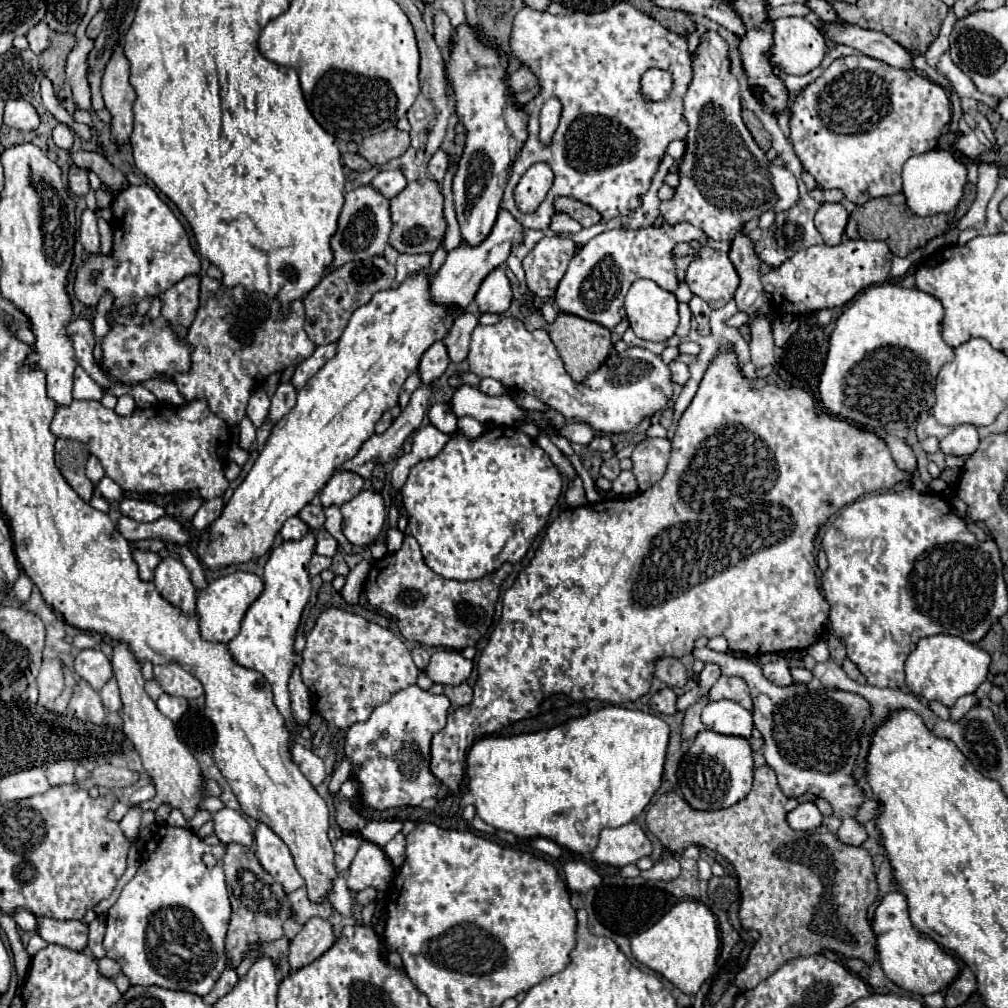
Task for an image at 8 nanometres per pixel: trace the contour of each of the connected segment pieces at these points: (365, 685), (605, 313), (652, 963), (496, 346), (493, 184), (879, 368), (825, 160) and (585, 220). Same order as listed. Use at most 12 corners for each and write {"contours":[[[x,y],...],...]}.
{"contours":[[[324,610],[300,670],[338,728],[416,684],[398,636]],[[688,222],[620,226],[572,258],[554,302],[614,328],[632,282],[678,288]],[[680,900],[632,938],[632,956],[684,994],[714,974],[720,940]],[[478,324],[470,372],[602,434],[672,398],[650,350],[612,354],[576,384],[544,330]],[[460,26],[446,74],[466,148],[452,188],[462,240],[492,232],[526,116],[506,60]],[[868,288],[836,320],[828,414],[900,432],[930,414],[942,304]],[[870,56],[790,102],[820,188],[864,204],[950,122],[946,90]],[[574,202],[568,208],[574,220],[584,228],[602,218],[594,208]]]}

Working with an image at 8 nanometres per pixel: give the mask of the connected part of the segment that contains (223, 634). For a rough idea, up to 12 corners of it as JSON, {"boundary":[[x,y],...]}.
{"boundary":[[250,572],[198,592],[200,634],[230,642],[264,582]]}

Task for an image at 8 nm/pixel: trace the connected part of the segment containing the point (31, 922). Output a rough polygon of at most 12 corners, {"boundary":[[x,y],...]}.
{"boundary":[[16,910],[14,920],[22,930],[38,930],[36,916]]}

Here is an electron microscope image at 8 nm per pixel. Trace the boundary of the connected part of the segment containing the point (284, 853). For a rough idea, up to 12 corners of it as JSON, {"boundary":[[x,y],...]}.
{"boundary":[[266,824],[254,832],[256,858],[288,894],[304,886],[288,846]]}

